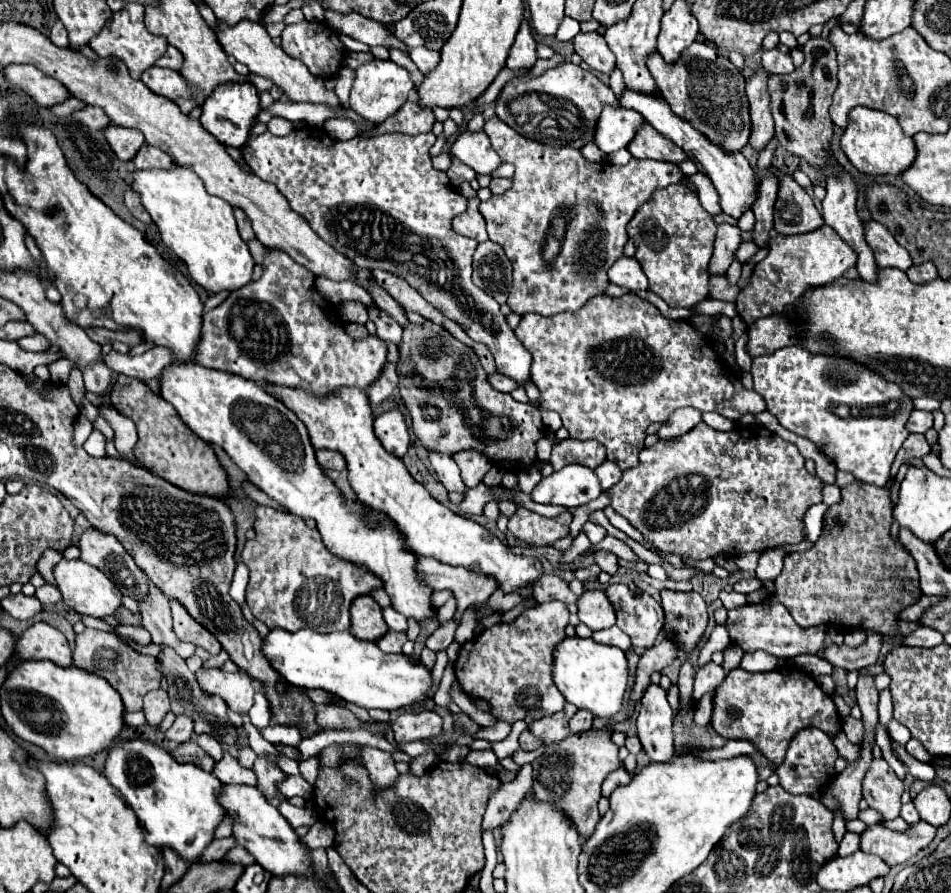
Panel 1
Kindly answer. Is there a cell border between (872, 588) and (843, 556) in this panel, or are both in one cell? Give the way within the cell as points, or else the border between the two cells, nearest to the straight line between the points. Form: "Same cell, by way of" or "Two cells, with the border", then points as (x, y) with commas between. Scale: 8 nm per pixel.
Same cell, by way of (851, 575)

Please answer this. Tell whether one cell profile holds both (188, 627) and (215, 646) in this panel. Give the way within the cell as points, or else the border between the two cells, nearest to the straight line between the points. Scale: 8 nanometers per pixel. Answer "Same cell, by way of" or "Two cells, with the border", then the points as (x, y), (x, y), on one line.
Same cell, by way of (201, 639)

